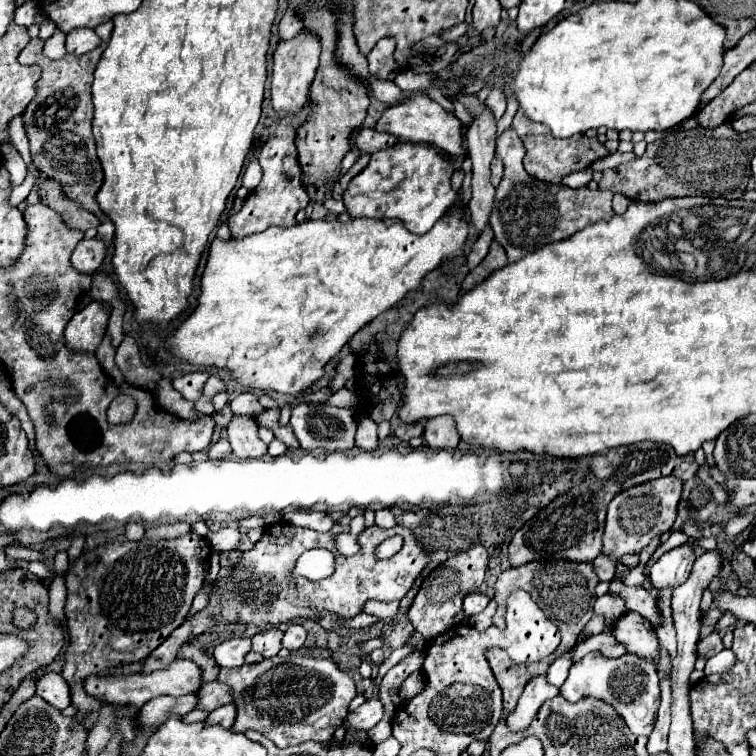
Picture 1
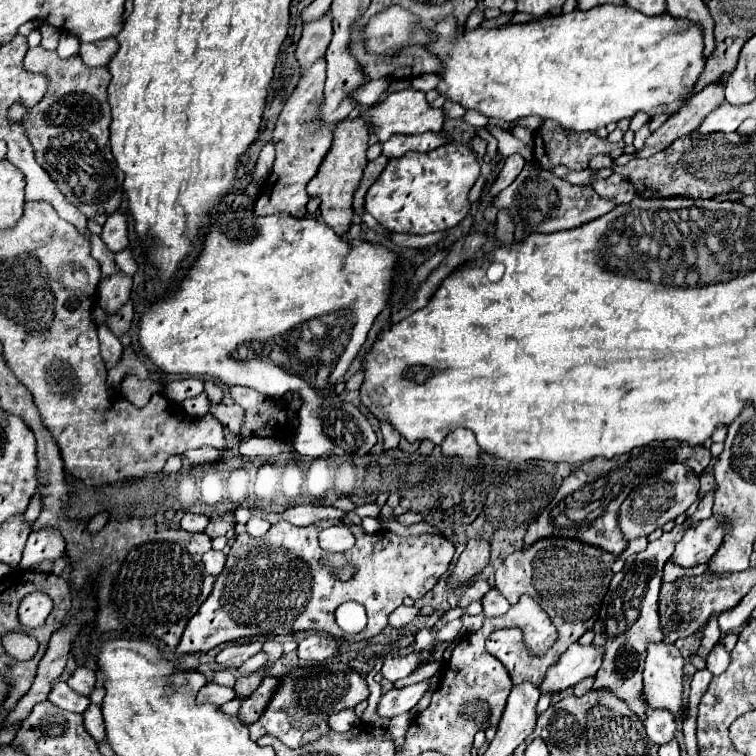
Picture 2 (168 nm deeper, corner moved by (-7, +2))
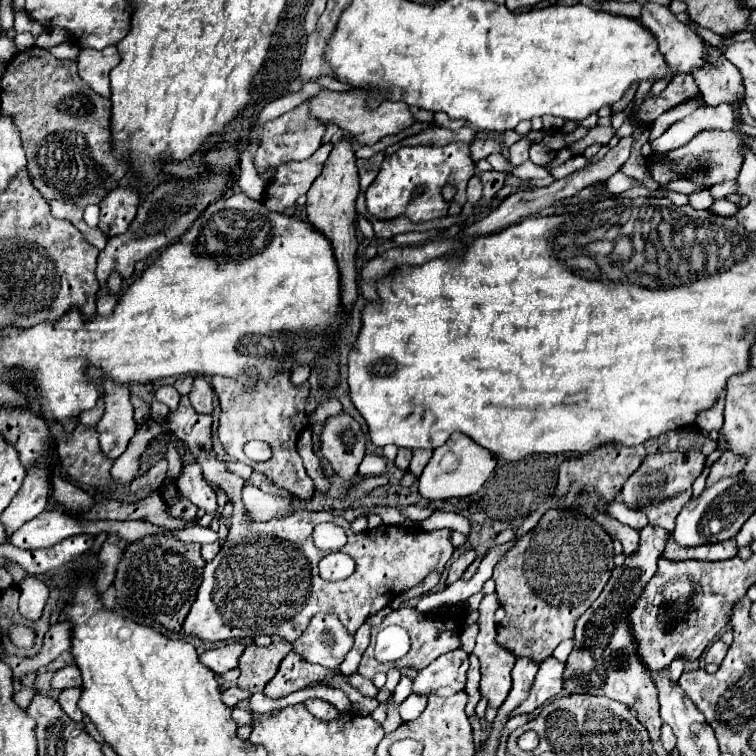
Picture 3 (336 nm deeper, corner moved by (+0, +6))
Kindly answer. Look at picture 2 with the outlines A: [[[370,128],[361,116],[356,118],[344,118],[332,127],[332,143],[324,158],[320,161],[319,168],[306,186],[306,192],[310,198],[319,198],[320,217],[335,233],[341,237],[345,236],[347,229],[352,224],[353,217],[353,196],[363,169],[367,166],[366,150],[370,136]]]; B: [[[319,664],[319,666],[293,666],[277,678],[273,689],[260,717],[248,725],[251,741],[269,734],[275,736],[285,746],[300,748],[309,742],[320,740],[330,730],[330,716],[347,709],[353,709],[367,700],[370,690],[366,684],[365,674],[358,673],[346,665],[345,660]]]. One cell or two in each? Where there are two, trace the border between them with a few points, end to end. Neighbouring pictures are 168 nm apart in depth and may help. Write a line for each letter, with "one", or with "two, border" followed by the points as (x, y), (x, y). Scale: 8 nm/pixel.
A: one
B: one

